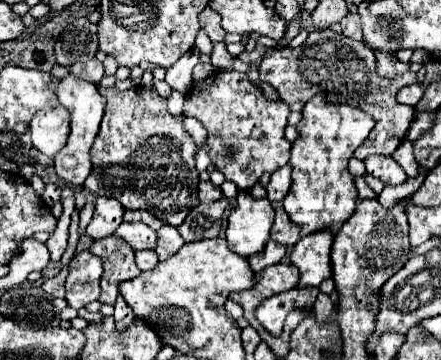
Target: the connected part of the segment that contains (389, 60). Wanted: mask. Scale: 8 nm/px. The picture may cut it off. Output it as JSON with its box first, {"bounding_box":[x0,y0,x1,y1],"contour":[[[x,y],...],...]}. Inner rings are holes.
{"bounding_box":[374,52,408,80],"contour":[[[374,52],[374,54],[376,54],[376,70],[378,70],[378,76],[382,78],[394,80],[408,70],[408,64],[400,62],[394,54],[386,54],[386,52]]]}

